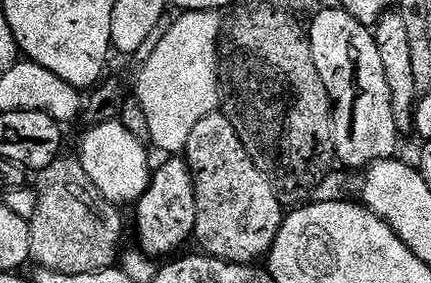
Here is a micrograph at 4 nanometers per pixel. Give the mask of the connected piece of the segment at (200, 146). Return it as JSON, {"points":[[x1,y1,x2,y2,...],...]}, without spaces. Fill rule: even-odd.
{"points":[[217,111,206,115,202,119,198,119,198,123,194,123,194,131,190,131,190,139,186,143,183,151,190,171,192,172,192,181,196,184,196,231,194,234,195,244,200,244,205,254,209,257,217,257,220,261,228,261,232,265,251,265,267,258,268,253,272,249,274,239,280,230,280,224,284,222,286,216,285,206,276,198,276,193,272,190,272,184,266,179,266,175,262,175,262,171,258,171,256,164,250,159,250,155,246,151,246,147,242,143,242,139,238,139,238,131,234,131,234,127,230,123,230,119,226,119,223,113]]}

